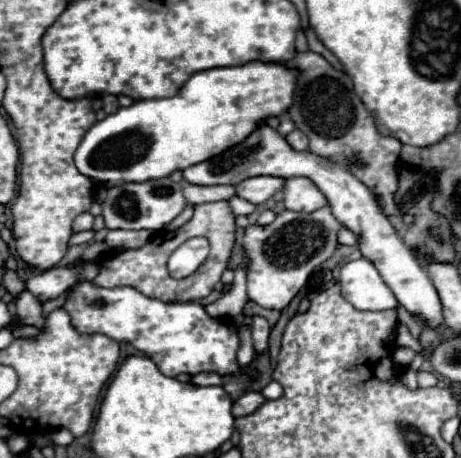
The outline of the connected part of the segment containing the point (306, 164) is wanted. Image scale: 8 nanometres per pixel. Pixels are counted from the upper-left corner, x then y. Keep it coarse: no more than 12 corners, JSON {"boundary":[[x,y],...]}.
{"boundary":[[261,124],[183,170],[189,184],[305,176],[359,236],[399,304],[443,324],[439,294],[371,190],[347,168],[295,152]]}

